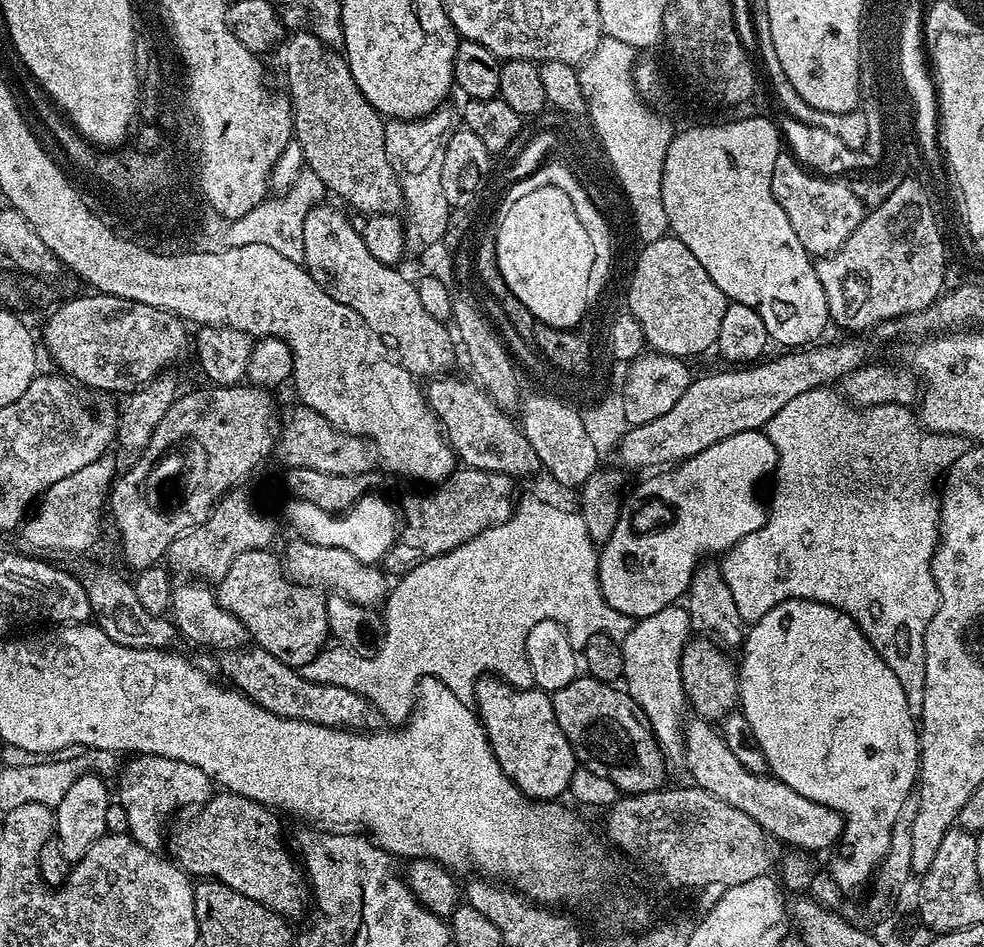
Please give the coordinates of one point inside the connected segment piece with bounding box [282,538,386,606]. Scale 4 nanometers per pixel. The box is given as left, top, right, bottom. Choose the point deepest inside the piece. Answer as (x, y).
(305, 563)

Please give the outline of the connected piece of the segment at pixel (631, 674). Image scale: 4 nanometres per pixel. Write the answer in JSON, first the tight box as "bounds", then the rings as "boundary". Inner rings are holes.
{"bounds":[620,603,693,757],"boundary":[[[674,603],[666,610],[658,610],[658,614],[650,614],[646,618],[635,621],[632,629],[623,636],[620,644],[622,662],[624,663],[622,684],[628,695],[634,698],[634,702],[644,712],[648,724],[652,727],[652,733],[660,747],[664,749],[669,757],[679,757],[684,751],[684,726],[686,715],[686,697],[682,686],[682,650],[690,639],[693,631],[692,623],[688,617],[687,607]]]}

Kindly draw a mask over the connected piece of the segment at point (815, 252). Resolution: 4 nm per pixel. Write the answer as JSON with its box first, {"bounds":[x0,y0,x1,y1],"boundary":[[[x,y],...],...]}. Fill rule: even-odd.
{"bounds":[772,150,866,258],"boundary":[[[781,150],[778,158],[774,158],[772,189],[774,198],[778,198],[778,206],[782,206],[786,218],[790,218],[794,234],[798,234],[798,242],[802,242],[813,258],[837,252],[866,215],[865,201],[856,198],[843,179],[817,175],[800,164],[788,150]]]}

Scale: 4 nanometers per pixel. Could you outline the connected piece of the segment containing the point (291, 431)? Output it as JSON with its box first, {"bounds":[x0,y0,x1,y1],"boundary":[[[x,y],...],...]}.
{"bounds":[274,406,374,475],"boundary":[[[296,406],[293,412],[283,413],[278,424],[278,435],[274,452],[288,468],[306,467],[323,474],[358,475],[374,468],[374,452],[367,440],[351,436],[338,430],[322,414],[303,406]]]}

